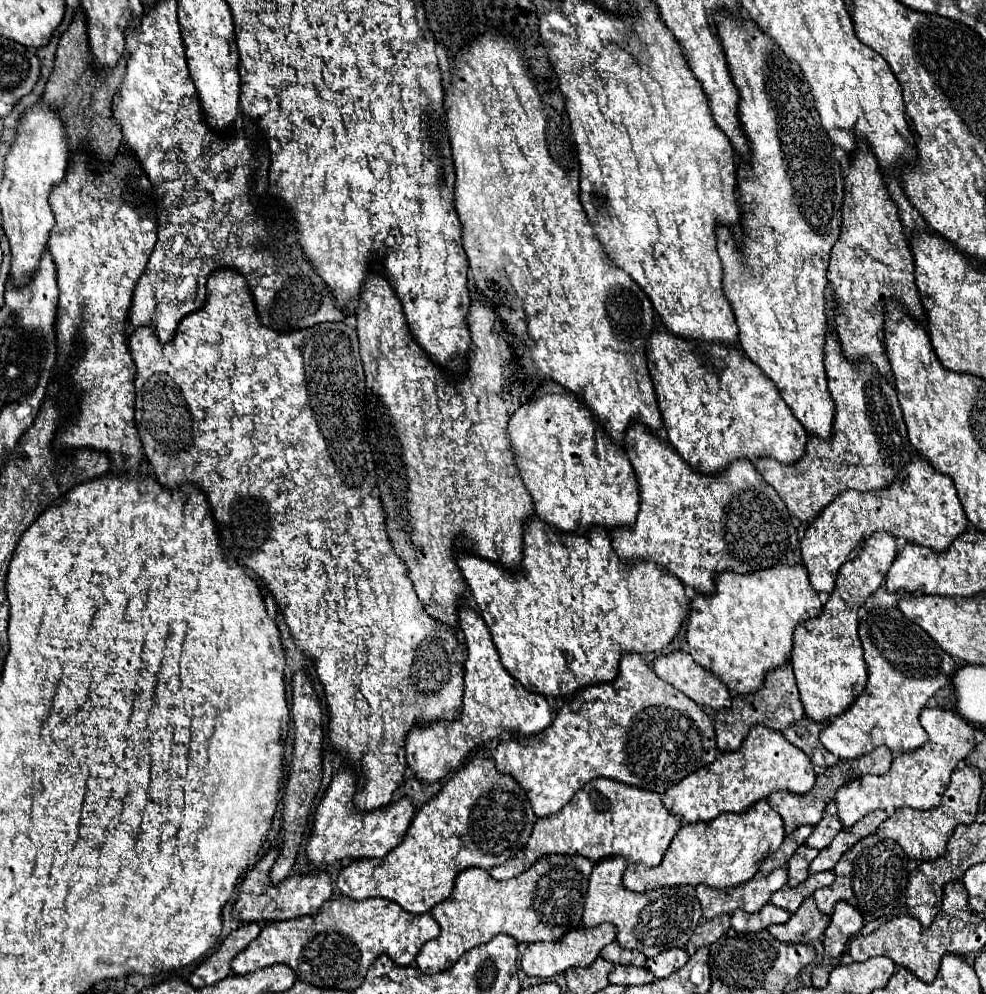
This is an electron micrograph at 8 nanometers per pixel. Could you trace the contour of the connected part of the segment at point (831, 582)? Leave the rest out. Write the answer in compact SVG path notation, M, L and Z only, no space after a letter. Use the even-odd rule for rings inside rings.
M913 454L901 474L883 490L841 492L821 514L809 524L801 542L803 564L809 570L809 582L817 592L831 592L835 588L837 570L845 564L851 552L861 546L877 530L885 530L893 536L903 536L907 542L923 544L933 550L945 550L959 532L965 530L967 518L957 498L953 480L947 474L933 470L933 466Z

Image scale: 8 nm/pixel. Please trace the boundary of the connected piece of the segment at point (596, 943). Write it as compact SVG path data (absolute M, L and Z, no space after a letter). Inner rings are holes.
M599 924L595 928L577 928L565 934L561 940L555 942L535 942L529 944L529 948L523 952L521 966L527 976L539 976L539 978L551 978L553 974L565 972L569 968L577 966L591 966L591 962L599 956L601 948L611 944L615 940L615 926L611 924Z

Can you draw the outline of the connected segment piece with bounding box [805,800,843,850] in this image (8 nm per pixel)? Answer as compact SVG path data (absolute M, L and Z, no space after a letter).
M831 800L825 808L825 814L823 814L823 820L813 828L813 834L805 840L805 844L809 848L817 848L817 850L823 850L827 848L827 844L831 844L831 840L835 838L835 834L841 830L841 822L837 818L837 806L835 802Z

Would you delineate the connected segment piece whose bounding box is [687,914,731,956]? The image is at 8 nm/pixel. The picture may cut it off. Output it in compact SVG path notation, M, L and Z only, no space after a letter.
M721 914L721 916L713 918L713 920L707 920L707 922L699 924L695 928L691 940L687 942L687 952L693 956L699 946L709 946L717 938L721 938L721 934L725 934L725 930L729 926L731 926L731 914Z

